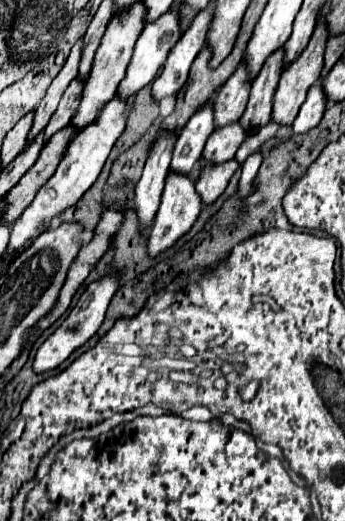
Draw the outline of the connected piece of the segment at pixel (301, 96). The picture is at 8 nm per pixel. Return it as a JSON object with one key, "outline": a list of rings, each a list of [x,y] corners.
{"outline":[[[320,22],[316,26],[306,50],[280,76],[280,84],[274,92],[272,122],[280,124],[280,126],[292,126],[302,102],[306,100],[310,86],[320,80],[326,38],[328,38],[326,26]]]}

